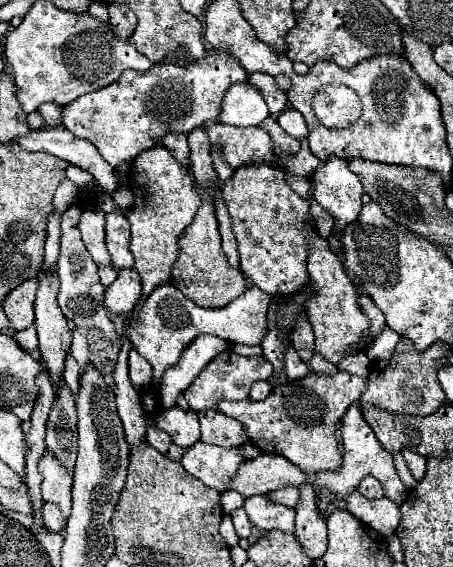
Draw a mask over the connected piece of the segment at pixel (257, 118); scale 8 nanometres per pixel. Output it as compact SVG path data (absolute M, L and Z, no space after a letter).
M251 82L233 84L221 106L219 122L233 126L259 126L269 116L261 92Z

